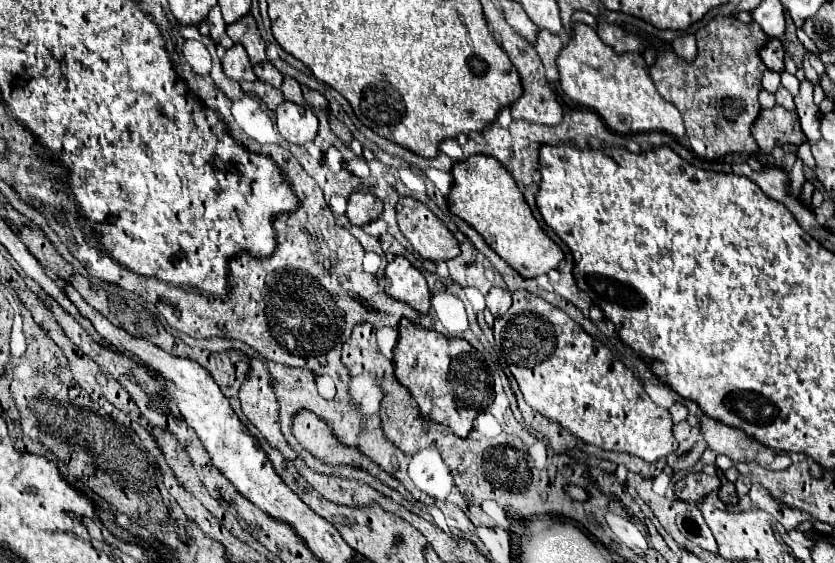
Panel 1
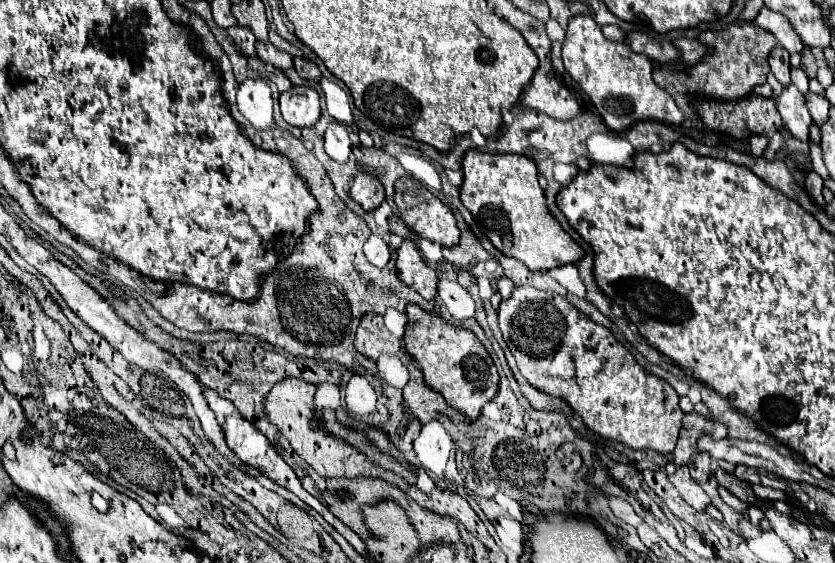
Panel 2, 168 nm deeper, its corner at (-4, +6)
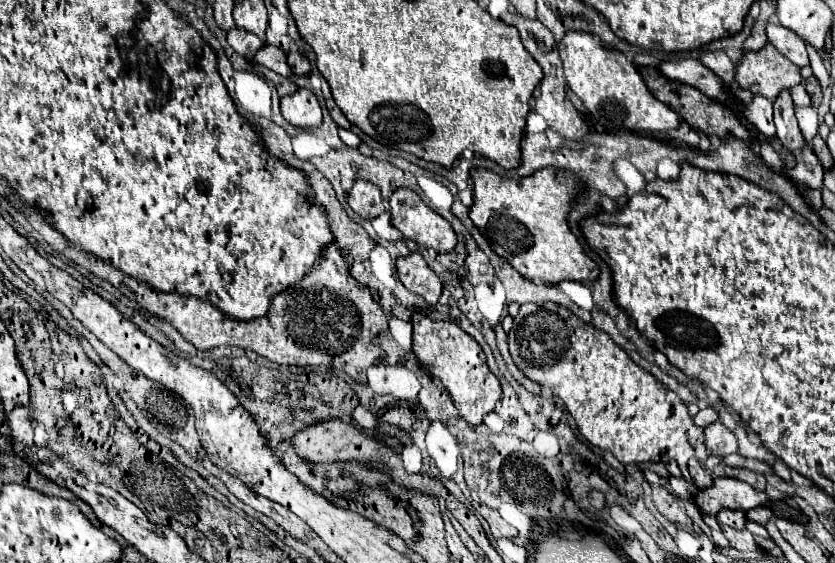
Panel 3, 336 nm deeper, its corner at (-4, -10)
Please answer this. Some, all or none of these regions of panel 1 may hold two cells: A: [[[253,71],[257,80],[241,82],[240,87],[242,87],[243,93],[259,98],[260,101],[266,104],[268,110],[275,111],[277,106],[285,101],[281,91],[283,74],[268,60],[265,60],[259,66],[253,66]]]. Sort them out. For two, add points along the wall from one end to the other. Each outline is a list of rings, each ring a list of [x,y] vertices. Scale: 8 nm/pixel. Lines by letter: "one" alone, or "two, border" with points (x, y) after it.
A: two, border (257, 78), (259, 81), (280, 89)

